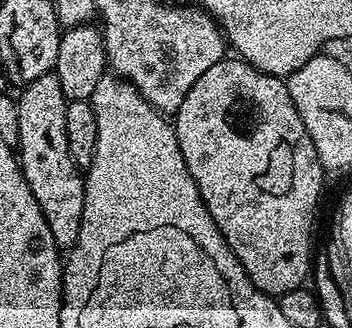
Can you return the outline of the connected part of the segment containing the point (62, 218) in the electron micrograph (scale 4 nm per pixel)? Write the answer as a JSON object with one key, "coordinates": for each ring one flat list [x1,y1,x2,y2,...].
{"coordinates":[[53,72,37,76,37,80,22,87,20,94,23,95,17,98,19,167,25,176,25,184,29,184,29,192,33,192,33,200,37,200,41,208,41,216,45,216,45,224,49,224,56,246,70,248,81,232,85,178,73,156,69,156,69,140,65,140,65,108,69,100,61,92,61,82]]}

